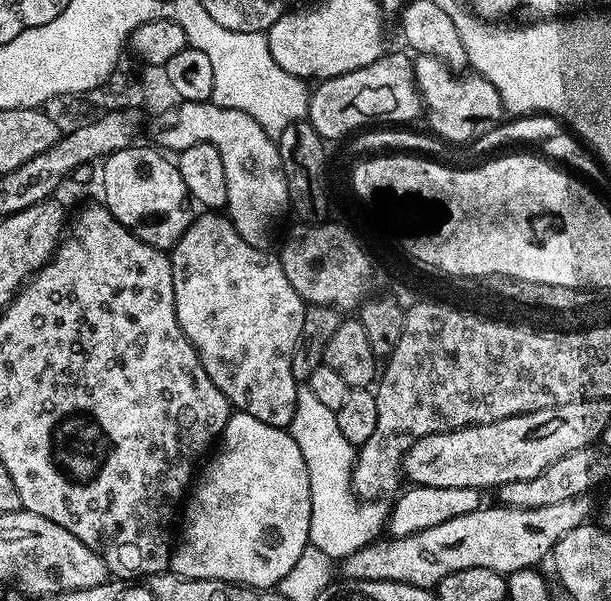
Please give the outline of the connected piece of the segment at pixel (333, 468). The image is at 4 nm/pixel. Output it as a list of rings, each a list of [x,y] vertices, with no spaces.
[[[306,386],[296,389],[296,413],[290,425],[294,442],[302,450],[306,474],[310,478],[310,534],[308,543],[329,556],[333,562],[343,561],[350,546],[365,543],[364,524],[383,525],[388,519],[389,505],[380,500],[360,499],[352,490],[352,467],[356,464],[357,449],[338,430],[335,412],[326,410],[322,401],[310,394]]]

